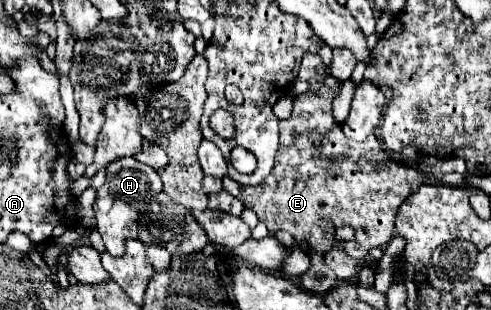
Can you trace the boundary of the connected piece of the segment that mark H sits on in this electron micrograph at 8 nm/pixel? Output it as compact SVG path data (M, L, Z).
M121 157L121 161L111 161L107 165L107 179L103 187L97 189L97 197L93 203L95 219L97 219L97 231L103 237L103 243L111 255L123 255L125 251L125 239L137 239L137 221L143 205L155 197L155 193L161 193L163 185L155 169L139 163L133 157Z

